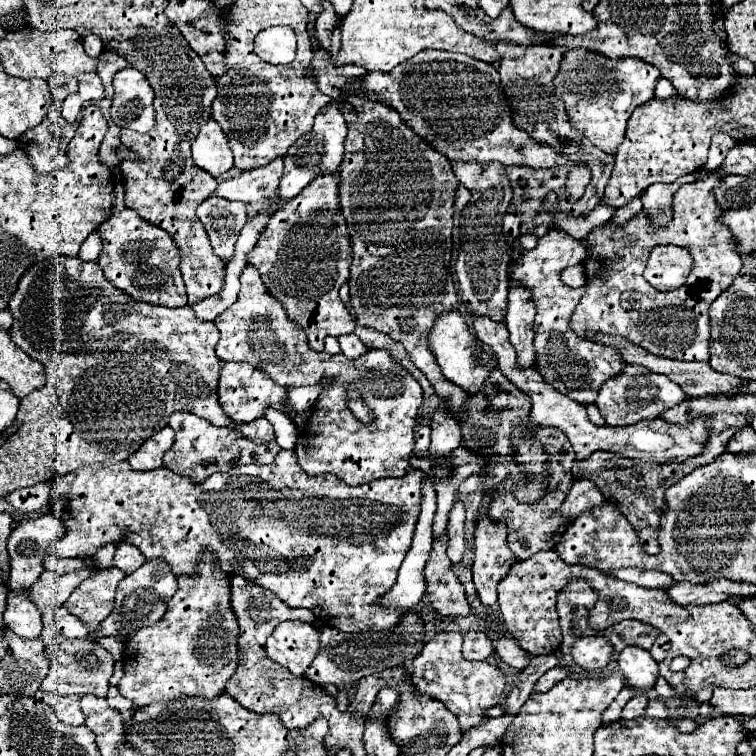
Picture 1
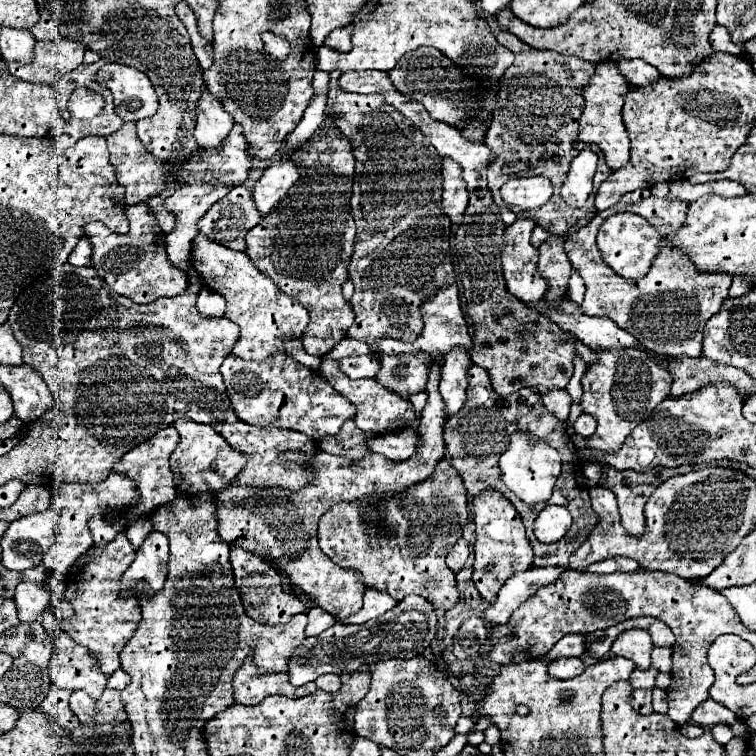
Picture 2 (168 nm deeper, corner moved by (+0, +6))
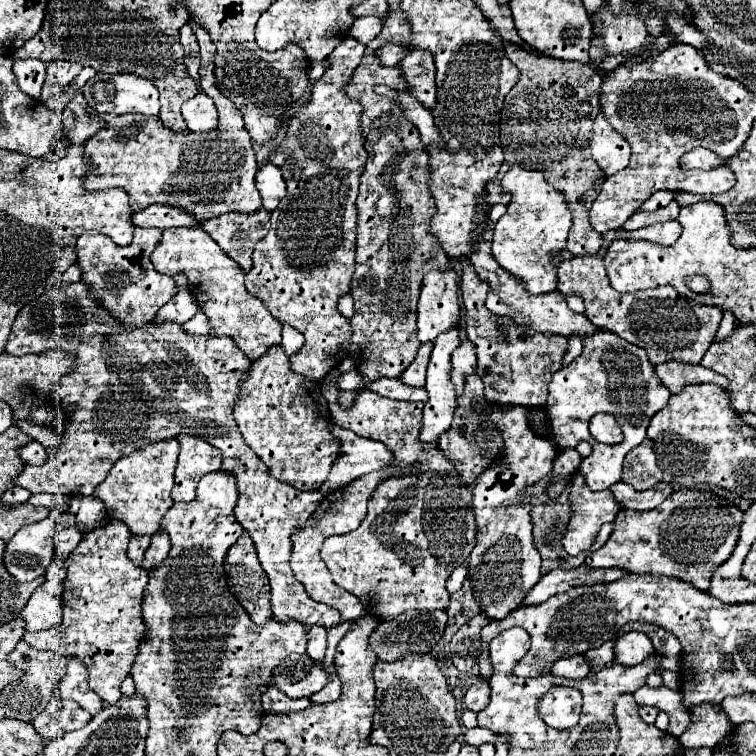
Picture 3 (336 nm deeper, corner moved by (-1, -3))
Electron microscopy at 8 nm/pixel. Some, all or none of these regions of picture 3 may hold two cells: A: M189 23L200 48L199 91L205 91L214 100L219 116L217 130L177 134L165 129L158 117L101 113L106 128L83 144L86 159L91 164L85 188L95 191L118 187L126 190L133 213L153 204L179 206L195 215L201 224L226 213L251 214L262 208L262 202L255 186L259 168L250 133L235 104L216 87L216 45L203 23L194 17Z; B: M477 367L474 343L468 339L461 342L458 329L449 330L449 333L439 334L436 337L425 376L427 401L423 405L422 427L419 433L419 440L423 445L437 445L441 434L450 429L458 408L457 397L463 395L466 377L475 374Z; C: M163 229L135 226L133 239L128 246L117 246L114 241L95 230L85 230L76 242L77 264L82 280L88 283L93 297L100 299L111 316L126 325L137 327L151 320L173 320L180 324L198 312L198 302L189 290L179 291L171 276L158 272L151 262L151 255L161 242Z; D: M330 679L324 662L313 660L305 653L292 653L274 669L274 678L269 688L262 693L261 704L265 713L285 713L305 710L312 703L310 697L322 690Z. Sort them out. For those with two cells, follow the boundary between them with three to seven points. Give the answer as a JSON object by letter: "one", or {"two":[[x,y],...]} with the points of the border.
{"A":"one","B":{"two":[[461,343],[450,355],[450,383],[453,386],[456,397]]},"C":{"two":[[179,291],[155,314],[155,319]]},"D":{"two":[[270,685],[274,685],[293,698],[309,697]]}}

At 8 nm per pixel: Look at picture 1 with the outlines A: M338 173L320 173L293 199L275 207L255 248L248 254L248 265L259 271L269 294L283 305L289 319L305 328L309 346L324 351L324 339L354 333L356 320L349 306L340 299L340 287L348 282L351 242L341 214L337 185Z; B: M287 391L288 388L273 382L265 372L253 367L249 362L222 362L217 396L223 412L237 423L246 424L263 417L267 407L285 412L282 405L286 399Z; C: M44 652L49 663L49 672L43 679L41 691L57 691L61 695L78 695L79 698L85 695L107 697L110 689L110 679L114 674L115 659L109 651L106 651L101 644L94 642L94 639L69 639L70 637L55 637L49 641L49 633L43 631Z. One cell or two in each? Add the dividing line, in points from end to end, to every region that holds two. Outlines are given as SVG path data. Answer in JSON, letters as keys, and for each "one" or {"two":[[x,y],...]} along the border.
{"A":"one","B":"one","C":"one"}

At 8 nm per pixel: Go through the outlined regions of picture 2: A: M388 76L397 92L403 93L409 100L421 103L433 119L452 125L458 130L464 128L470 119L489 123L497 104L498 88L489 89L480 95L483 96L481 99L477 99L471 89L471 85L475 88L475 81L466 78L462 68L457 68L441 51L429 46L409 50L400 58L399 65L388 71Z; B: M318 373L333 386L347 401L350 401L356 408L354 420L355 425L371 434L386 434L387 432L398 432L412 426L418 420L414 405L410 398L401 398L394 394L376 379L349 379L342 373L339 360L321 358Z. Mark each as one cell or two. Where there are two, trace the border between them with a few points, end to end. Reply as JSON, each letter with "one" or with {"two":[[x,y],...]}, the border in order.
{"A":"one","B":"one"}

